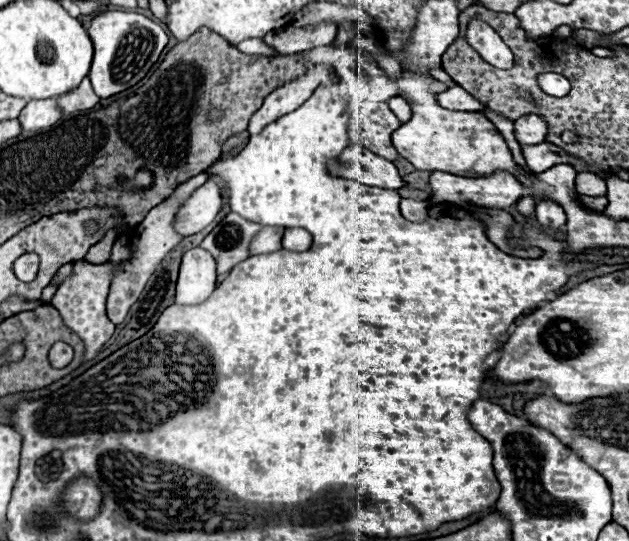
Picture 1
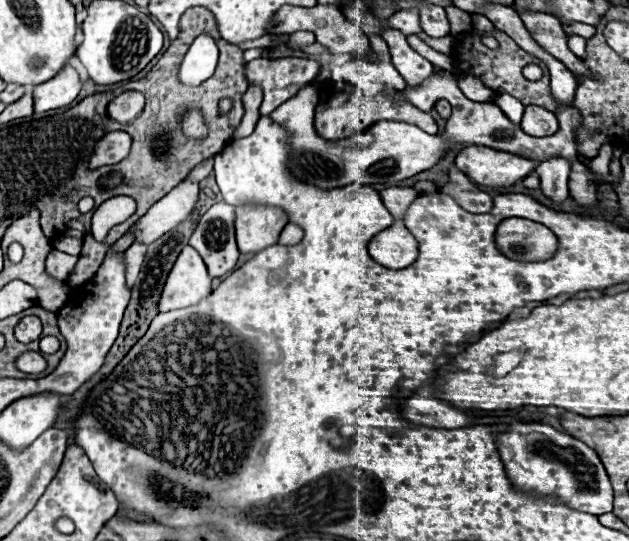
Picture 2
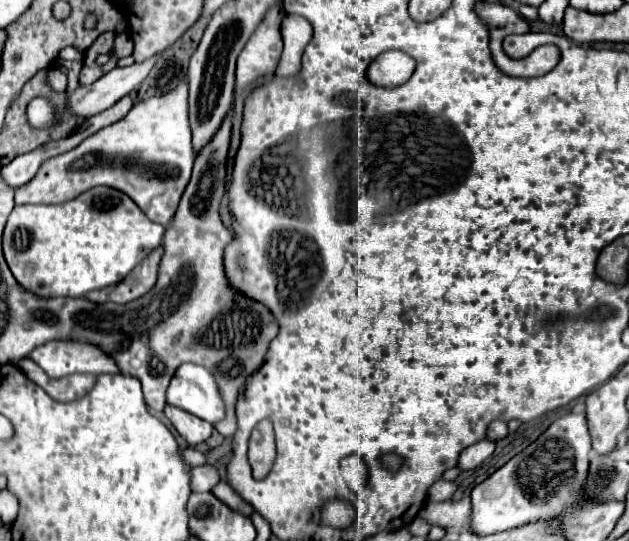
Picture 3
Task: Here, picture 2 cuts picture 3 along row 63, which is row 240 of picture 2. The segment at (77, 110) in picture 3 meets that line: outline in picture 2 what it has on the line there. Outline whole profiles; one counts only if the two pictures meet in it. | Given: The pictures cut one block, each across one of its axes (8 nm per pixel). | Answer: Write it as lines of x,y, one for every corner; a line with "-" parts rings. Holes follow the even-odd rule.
182,182
174,190
170,190
162,200
158,200
146,216
142,216
132,228
136,230
136,238
140,242
152,244
180,222
184,222
196,208
198,202
198,184
-
60,238
54,242
54,248
58,248
60,252
66,252
70,256
78,256
80,248
82,248
82,240
74,240
74,238

